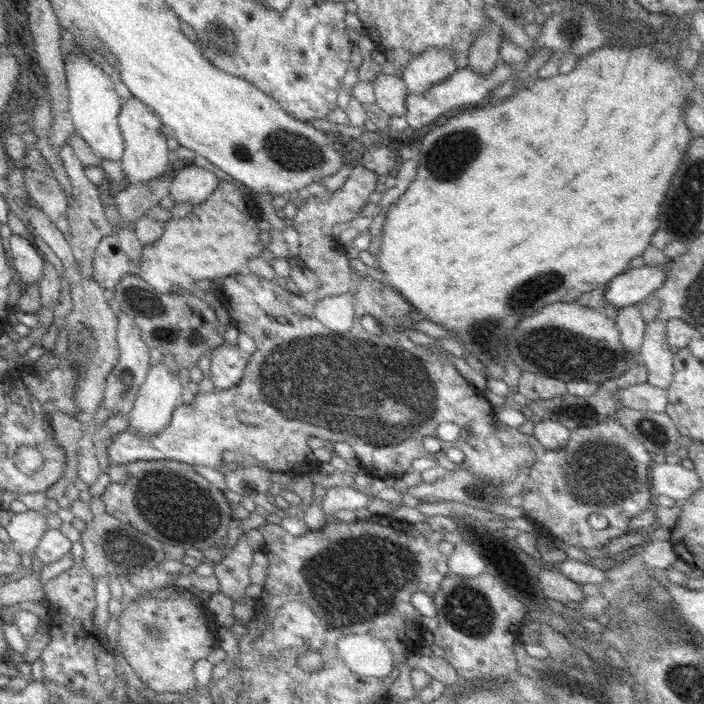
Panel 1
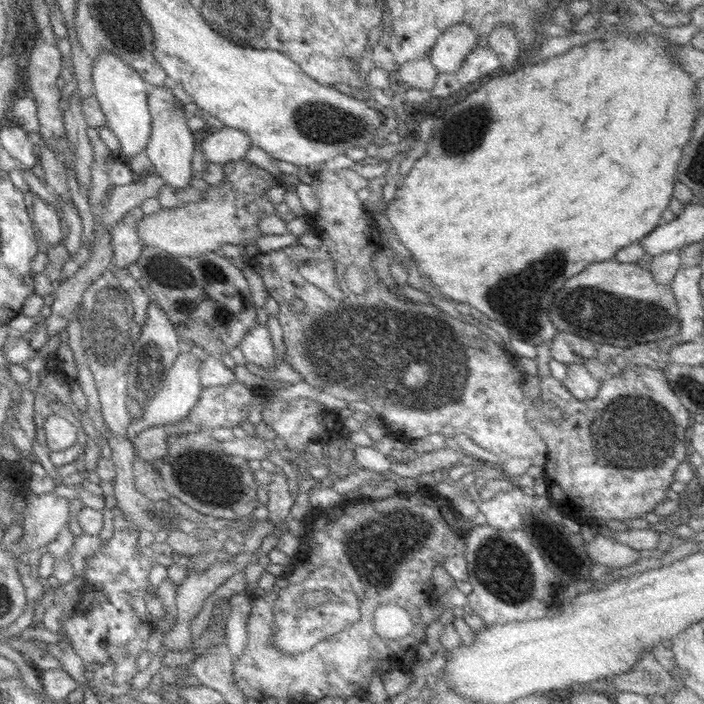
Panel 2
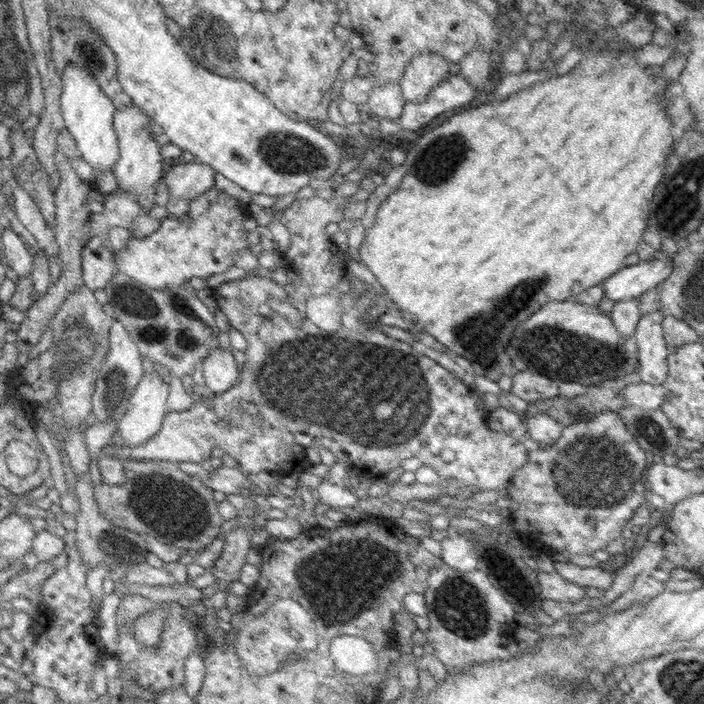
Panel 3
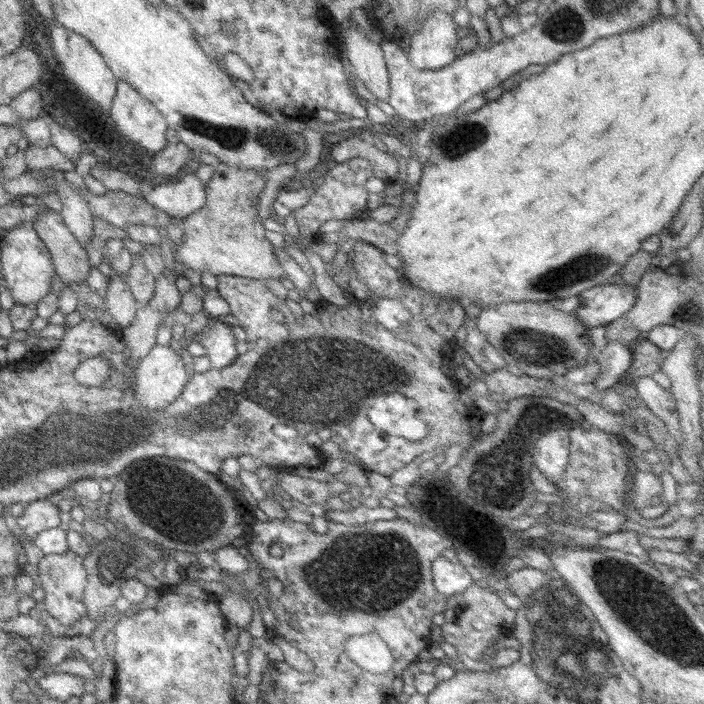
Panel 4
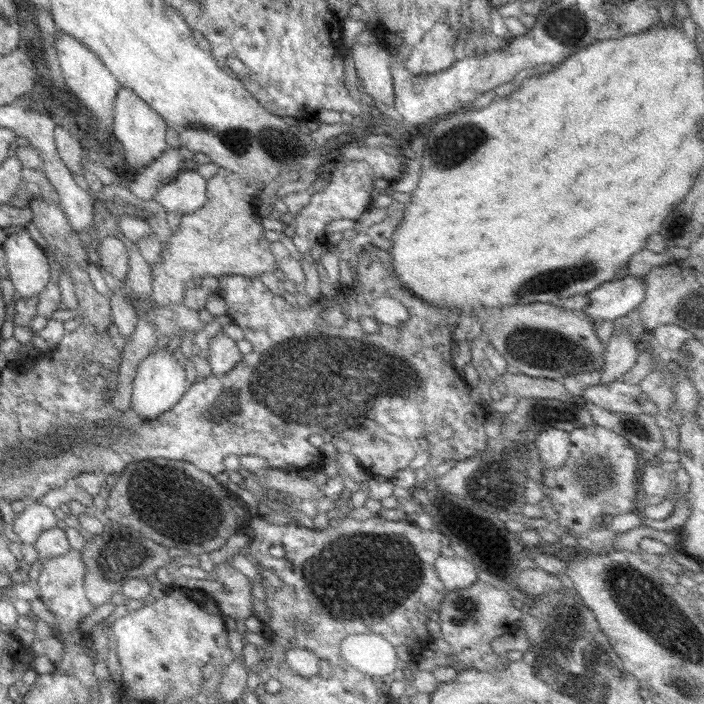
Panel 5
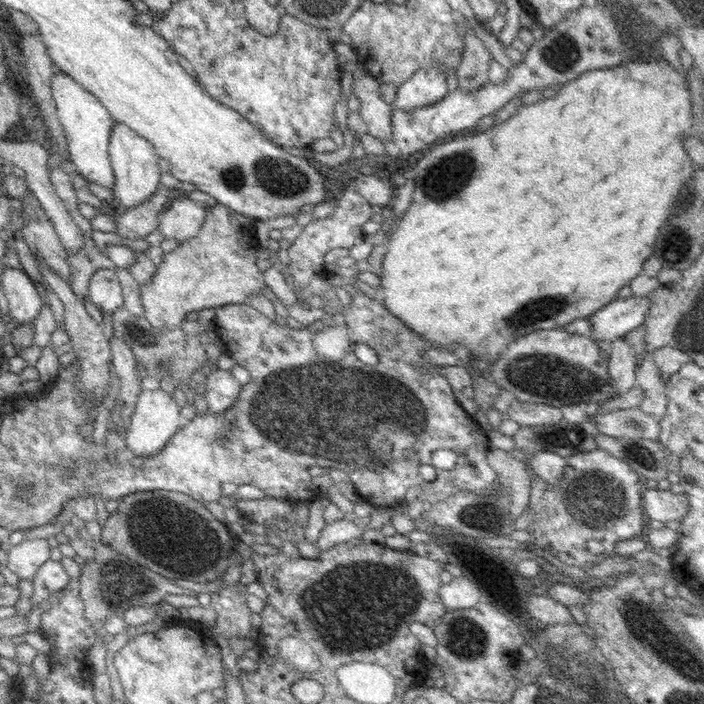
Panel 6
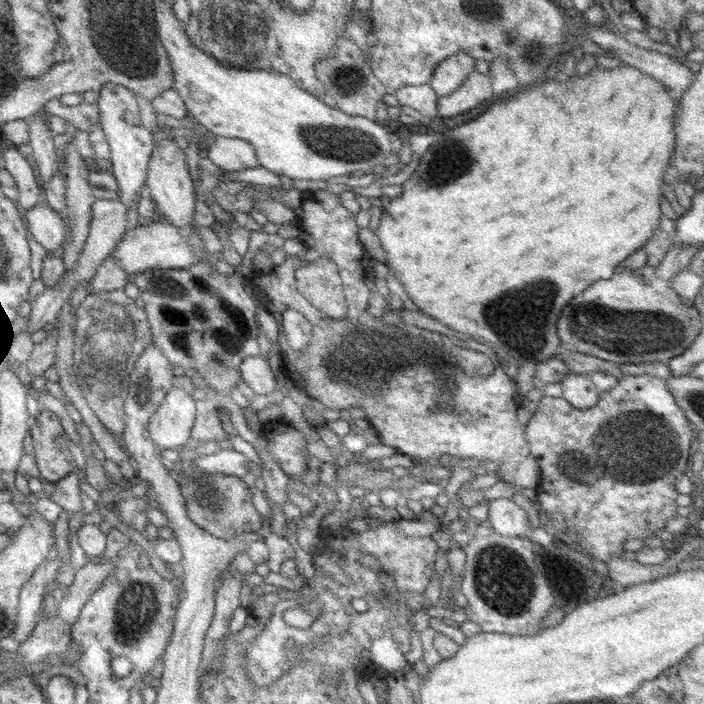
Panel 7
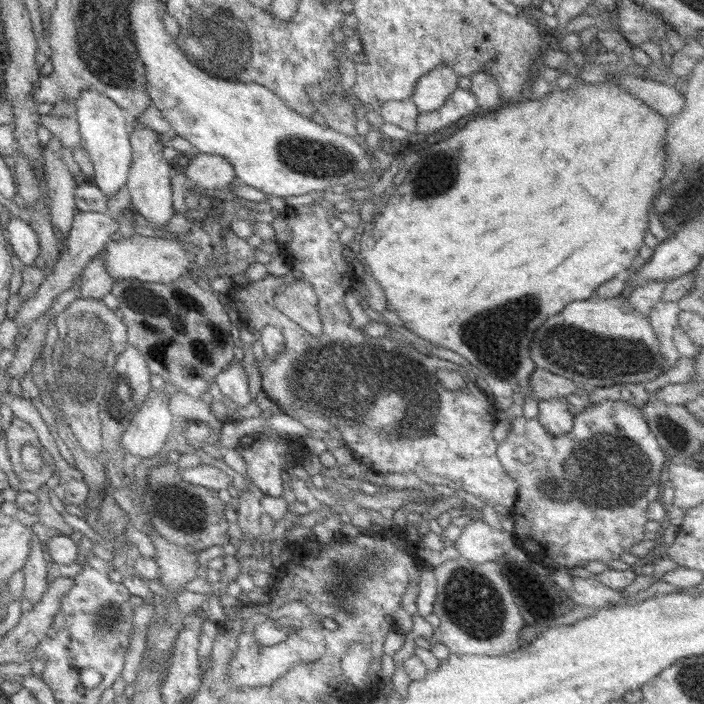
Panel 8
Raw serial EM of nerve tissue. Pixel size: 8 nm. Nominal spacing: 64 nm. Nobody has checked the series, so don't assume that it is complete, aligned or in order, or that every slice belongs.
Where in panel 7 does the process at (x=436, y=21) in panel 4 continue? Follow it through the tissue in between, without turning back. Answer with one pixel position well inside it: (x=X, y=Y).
(x=450, y=74)

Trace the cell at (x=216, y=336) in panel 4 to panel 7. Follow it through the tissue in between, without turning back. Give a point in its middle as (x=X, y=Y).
(x=257, y=375)

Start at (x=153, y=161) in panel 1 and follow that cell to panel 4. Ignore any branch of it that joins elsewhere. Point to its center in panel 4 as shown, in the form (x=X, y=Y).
(x=142, y=124)

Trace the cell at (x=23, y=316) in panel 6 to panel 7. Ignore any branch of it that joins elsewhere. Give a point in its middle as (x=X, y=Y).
(x=47, y=227)

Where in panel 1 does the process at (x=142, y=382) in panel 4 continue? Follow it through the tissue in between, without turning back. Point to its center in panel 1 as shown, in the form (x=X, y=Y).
(x=161, y=394)

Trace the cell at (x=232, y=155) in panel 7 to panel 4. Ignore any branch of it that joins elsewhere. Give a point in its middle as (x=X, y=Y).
(x=186, y=197)

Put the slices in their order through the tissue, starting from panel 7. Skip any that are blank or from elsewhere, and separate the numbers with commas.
7, 8, 2, 3, 1, 6, 5, 4

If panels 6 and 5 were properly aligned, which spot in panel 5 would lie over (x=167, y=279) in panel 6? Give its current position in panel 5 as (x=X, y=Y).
(x=173, y=248)

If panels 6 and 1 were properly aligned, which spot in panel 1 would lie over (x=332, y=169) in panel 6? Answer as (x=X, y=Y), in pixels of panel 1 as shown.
(x=339, y=140)

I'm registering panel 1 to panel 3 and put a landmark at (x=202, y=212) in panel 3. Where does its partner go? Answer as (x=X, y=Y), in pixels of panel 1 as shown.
(x=211, y=212)

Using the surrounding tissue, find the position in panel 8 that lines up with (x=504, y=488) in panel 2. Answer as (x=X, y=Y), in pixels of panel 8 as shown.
(x=474, y=524)

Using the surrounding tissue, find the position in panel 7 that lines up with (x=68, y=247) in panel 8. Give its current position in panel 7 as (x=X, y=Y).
(x=88, y=237)

